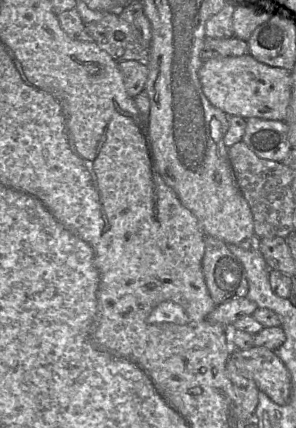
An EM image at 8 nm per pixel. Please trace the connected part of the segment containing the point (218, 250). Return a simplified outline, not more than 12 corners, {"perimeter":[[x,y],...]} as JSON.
{"perimeter":[[206,237],[202,271],[216,306],[246,298],[245,269]]}

